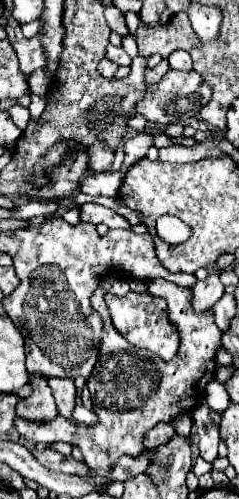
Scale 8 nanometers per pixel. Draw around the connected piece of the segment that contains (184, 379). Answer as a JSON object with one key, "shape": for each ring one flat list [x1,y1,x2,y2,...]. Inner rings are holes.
{"shape":[[104,277,104,281,98,285,96,293,92,295,92,307,102,315,104,321,104,335,102,335,102,349,100,349,100,361,96,363,96,369,92,371,92,377,88,379,88,389,92,393,94,401,94,413,98,415,98,423,90,427,78,427,78,424,64,419,58,415,46,425,28,423,20,417,16,417,16,429,22,437,34,443,53,443,57,441,74,441,82,455,84,463,94,471,100,473,100,477,108,477,108,469,122,457,138,457,144,447,144,435,160,421,170,421,174,415,178,415,184,409,190,409,198,405,204,397,204,387,210,379,216,375,216,349,221,345,222,331,214,323,212,313,196,315,190,311,190,299,192,291,188,287,174,285,170,281,156,278,148,283,148,292,166,301,168,316,171,323,180,333,180,351,172,361,162,361,160,357,132,347,120,333,116,333,112,325,112,317,108,313,108,307,104,305,106,293,120,293,124,295,128,291,128,281,124,277]]}

